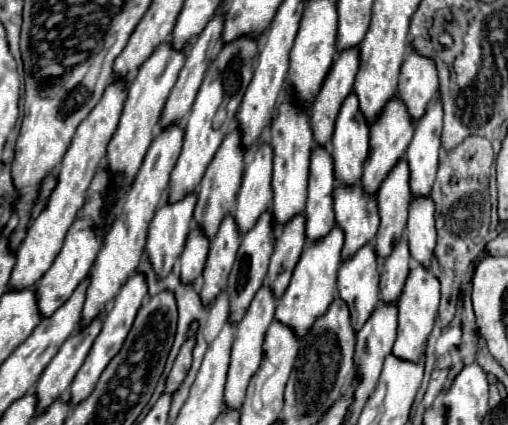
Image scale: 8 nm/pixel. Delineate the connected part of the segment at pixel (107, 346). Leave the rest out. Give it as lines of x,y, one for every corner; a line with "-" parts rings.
133,273
133,277
121,287
121,291
117,293
117,297
115,297
111,309
109,309
107,315
103,317
101,331
99,331
99,335
95,337
93,347
91,347
91,351
89,351
85,363
81,365
79,373
75,375
75,379
73,379
73,383
71,383
71,389
69,389
69,393
71,393
71,407
75,407
79,401
83,401
83,399
87,399
87,397
91,395
91,389
95,387
99,375
103,373
103,369
107,367
107,363
119,353
119,349
121,349
121,345
123,345
123,341
125,341
125,337
127,337
129,329
131,329
131,325
133,325
133,319
135,319
135,315
137,315
137,311
139,311
141,301
143,301
145,295
147,295
145,277
139,275
139,273

